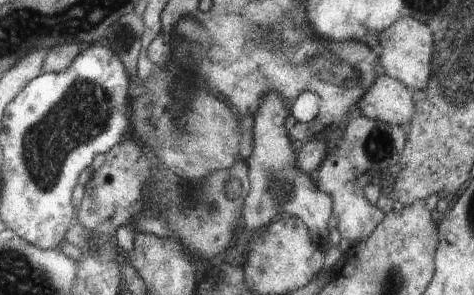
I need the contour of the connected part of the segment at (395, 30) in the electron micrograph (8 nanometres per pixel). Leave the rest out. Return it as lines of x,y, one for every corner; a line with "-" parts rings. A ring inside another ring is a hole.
402,17
379,33
379,42
382,58
380,66
383,72
399,79
411,90
426,91
432,78
431,54
434,54
431,30
413,17

